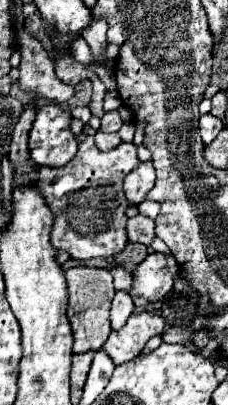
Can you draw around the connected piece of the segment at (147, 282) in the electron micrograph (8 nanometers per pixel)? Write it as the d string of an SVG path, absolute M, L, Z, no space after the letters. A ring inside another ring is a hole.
M149 254L133 274L131 296L143 298L163 298L173 288L173 276L169 272L165 254Z

